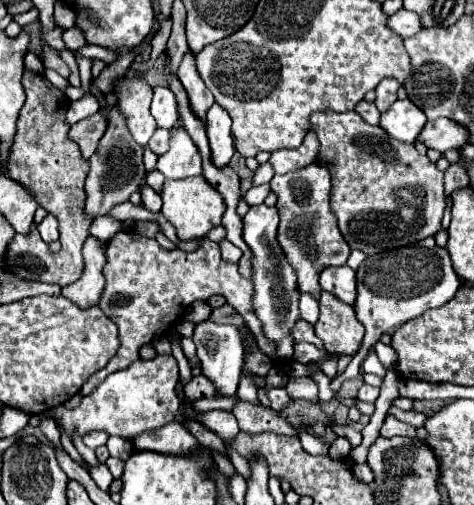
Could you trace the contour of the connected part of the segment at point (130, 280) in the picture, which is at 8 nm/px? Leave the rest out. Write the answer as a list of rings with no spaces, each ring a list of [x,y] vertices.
[[[119,231],[107,243],[105,261],[105,291],[101,293],[99,307],[117,323],[121,347],[117,349],[115,357],[111,357],[105,369],[93,373],[89,377],[89,383],[85,381],[85,385],[81,387],[81,395],[89,395],[93,387],[101,383],[109,373],[121,371],[137,361],[141,345],[167,335],[193,301],[205,301],[211,295],[223,295],[225,301],[247,321],[251,331],[257,335],[257,345],[261,345],[261,351],[265,355],[273,355],[273,345],[265,341],[265,337],[261,337],[261,325],[253,313],[253,307],[249,305],[253,285],[239,273],[237,265],[221,259],[217,243],[203,239],[197,251],[167,251],[151,237],[137,235],[135,231]]]

